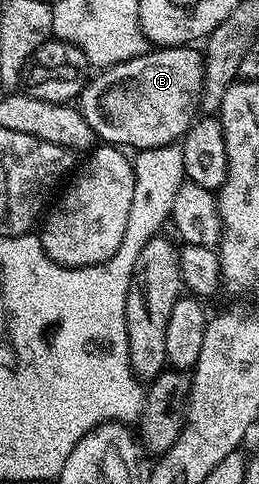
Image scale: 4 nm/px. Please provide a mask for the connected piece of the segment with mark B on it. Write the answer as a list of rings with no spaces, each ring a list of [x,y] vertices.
[[[190,45],[154,47],[124,63],[116,63],[95,72],[98,74],[95,77],[93,74],[87,80],[82,94],[76,99],[76,108],[82,112],[84,119],[88,119],[88,127],[92,127],[95,138],[108,145],[131,145],[134,151],[181,142],[196,120],[204,83],[204,57],[199,50],[197,53],[194,49],[197,48]]]

